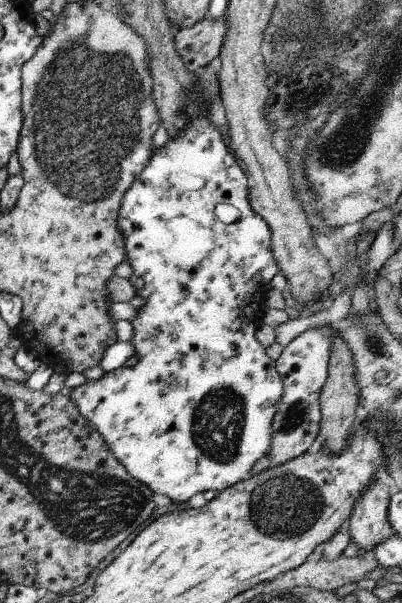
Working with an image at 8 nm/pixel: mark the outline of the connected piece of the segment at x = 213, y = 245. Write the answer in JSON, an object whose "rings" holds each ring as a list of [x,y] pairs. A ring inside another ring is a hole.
{"rings":[[[207,68],[204,69],[200,76],[195,76],[195,86],[187,90],[191,100],[199,102],[199,106],[201,106],[201,102],[205,102],[203,114],[189,118],[177,138],[168,138],[164,146],[153,147],[153,154],[151,154],[149,162],[139,172],[139,176],[131,182],[131,186],[123,192],[119,212],[117,212],[117,230],[123,236],[125,262],[133,271],[127,280],[130,280],[131,286],[135,288],[135,296],[146,301],[143,306],[137,308],[137,316],[129,321],[133,326],[129,343],[133,345],[133,356],[136,357],[136,362],[133,366],[121,366],[108,371],[97,380],[87,380],[69,393],[69,400],[76,404],[79,414],[97,430],[105,444],[111,449],[113,456],[119,460],[121,466],[125,467],[127,474],[147,486],[152,493],[167,496],[171,502],[187,502],[188,498],[197,492],[225,490],[242,478],[247,478],[247,472],[251,470],[251,466],[257,460],[263,459],[267,450],[271,448],[271,422],[273,422],[273,414],[275,414],[277,404],[281,402],[281,394],[283,394],[283,384],[275,372],[274,360],[267,357],[265,349],[255,338],[257,322],[259,322],[259,316],[255,310],[265,310],[265,294],[269,289],[270,280],[278,271],[270,247],[270,230],[267,223],[253,212],[247,198],[250,181],[235,162],[233,154],[227,151],[219,132],[219,126],[211,122],[211,100],[221,100],[221,98],[219,97],[219,86],[217,86],[217,93],[213,96],[208,93],[206,86],[215,86],[218,78],[206,70]],[[216,203],[233,206],[239,212],[237,220],[233,220],[231,224],[223,224],[215,216]]]}

